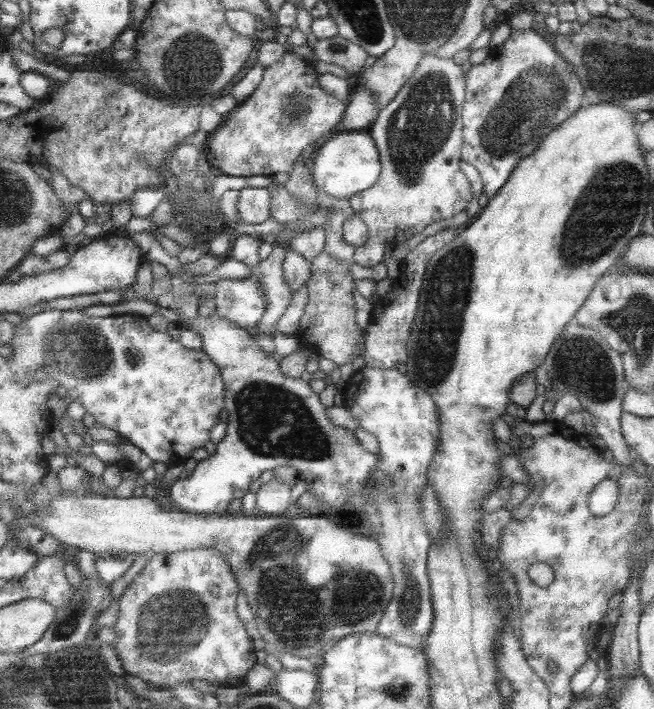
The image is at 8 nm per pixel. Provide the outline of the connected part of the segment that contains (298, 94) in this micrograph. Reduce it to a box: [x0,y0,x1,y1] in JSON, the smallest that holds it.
[207,54,348,176]

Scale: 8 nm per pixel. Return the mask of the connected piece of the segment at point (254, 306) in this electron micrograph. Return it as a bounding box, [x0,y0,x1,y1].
[212,275,268,328]

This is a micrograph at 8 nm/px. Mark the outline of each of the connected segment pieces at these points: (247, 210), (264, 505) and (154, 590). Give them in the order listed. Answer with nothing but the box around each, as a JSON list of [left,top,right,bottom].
[[238,188,272,224],[256,480,292,515],[112,548,258,690]]

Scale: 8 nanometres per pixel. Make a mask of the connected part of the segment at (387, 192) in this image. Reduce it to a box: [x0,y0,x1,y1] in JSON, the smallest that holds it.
[349,54,472,268]

